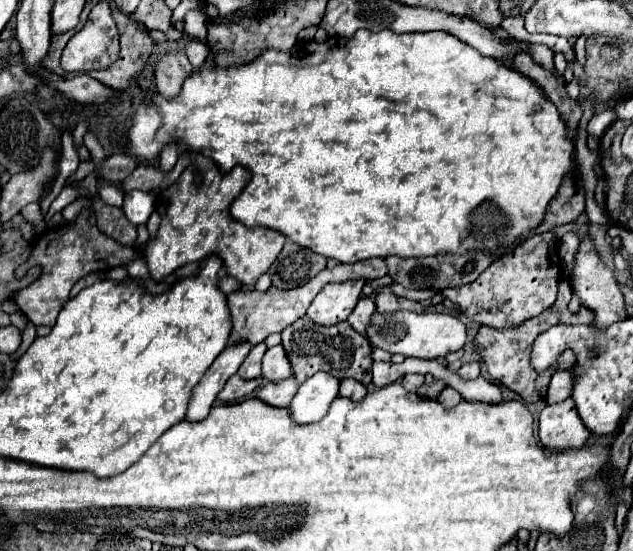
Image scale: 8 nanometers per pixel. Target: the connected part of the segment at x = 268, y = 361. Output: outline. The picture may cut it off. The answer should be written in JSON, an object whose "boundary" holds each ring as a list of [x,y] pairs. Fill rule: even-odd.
{"boundary":[[[282,345],[270,347],[266,351],[266,355],[262,359],[262,375],[268,381],[280,381],[280,379],[286,379],[292,375],[290,363],[288,363],[288,357],[286,357]]]}

